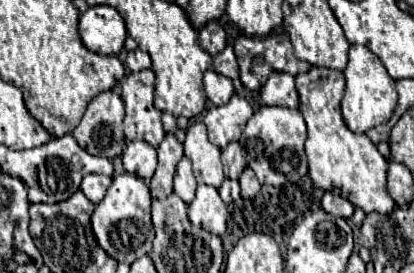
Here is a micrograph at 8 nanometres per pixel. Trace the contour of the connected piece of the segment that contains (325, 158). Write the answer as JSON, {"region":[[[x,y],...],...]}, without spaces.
{"region":[[[312,67],[310,71],[296,75],[296,89],[300,95],[300,111],[308,127],[308,139],[304,145],[308,165],[346,165],[346,171],[308,171],[312,183],[324,191],[346,197],[364,213],[392,213],[394,201],[386,193],[386,159],[368,137],[356,137],[342,119],[340,101],[344,95],[344,73]]]}

